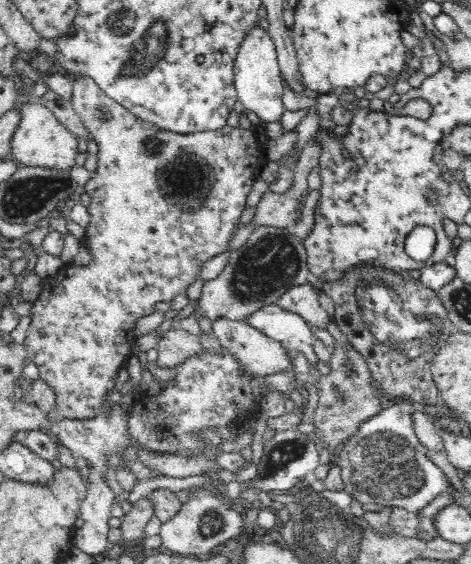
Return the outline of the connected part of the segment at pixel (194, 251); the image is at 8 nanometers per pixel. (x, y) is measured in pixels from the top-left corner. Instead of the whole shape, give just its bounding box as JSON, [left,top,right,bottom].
[24,77,267,421]

